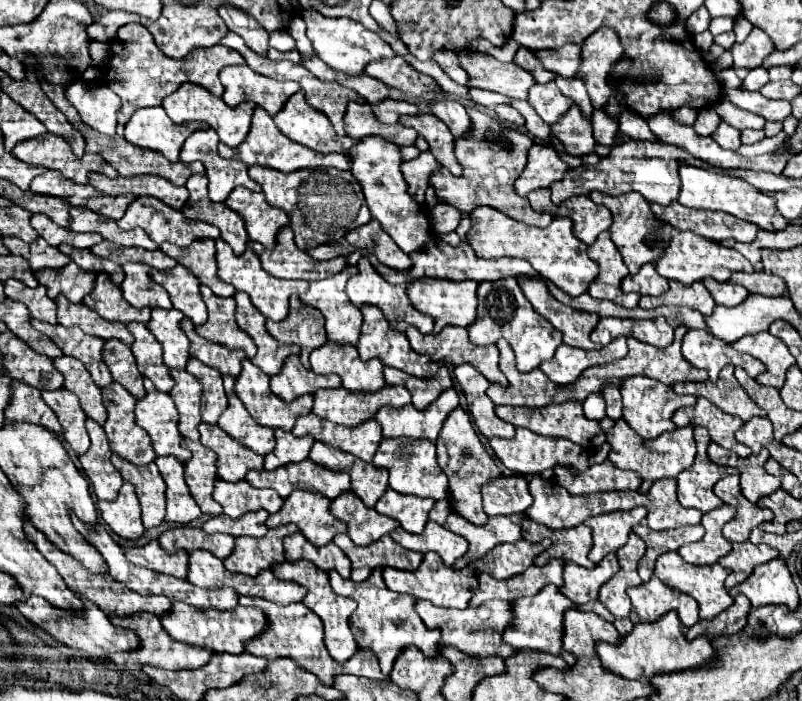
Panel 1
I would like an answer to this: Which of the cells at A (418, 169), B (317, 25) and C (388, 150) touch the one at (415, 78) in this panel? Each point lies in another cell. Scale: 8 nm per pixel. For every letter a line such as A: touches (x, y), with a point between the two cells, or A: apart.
A: apart
B: touches (377, 59)
C: apart

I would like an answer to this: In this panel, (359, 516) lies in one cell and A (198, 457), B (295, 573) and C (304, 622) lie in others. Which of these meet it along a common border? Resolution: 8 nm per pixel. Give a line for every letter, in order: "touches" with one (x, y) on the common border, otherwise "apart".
A: apart
B: apart
C: apart

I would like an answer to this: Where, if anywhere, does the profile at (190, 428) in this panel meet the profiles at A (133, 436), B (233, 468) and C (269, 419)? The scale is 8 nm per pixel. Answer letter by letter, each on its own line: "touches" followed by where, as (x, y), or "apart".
A: apart
B: touches (198, 431)
C: apart

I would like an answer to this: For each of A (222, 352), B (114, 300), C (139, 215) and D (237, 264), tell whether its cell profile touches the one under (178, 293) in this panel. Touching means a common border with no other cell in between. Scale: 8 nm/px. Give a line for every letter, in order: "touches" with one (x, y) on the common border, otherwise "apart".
A: touches (191, 320)
B: apart
C: apart
D: apart

